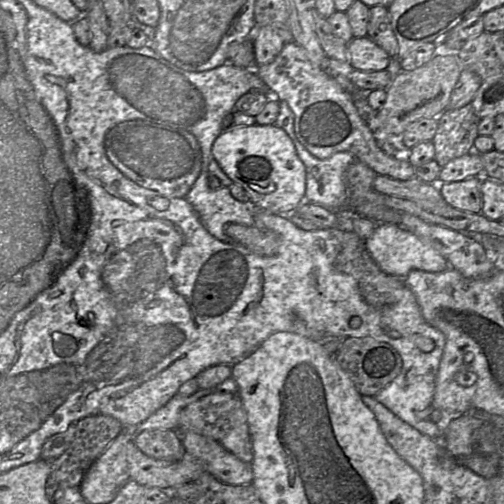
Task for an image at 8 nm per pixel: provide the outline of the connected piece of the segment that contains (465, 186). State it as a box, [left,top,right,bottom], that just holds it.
[439,177,488,213]

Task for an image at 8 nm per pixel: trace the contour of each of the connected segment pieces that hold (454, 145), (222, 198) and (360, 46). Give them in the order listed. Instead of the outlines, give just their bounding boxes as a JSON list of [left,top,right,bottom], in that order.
[[432,104,479,167],[185,171,259,241],[347,36,391,71]]

